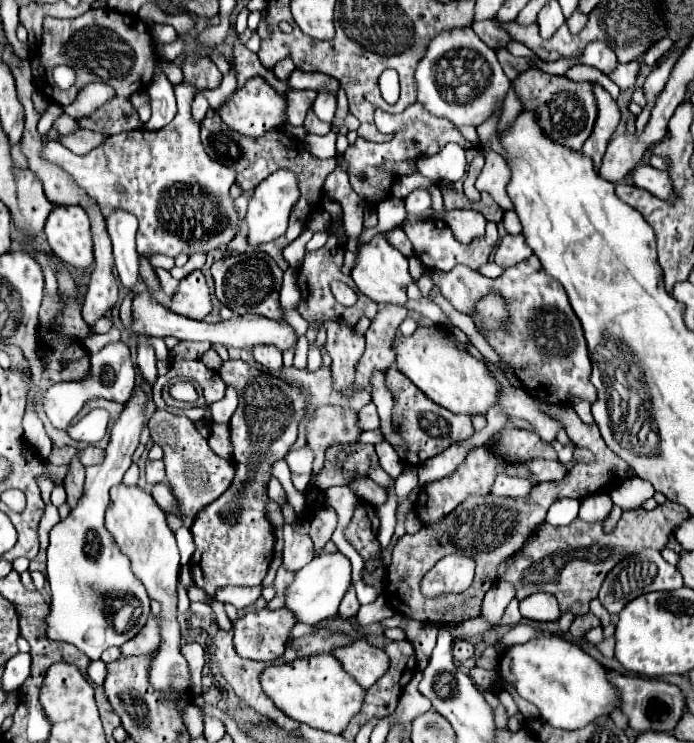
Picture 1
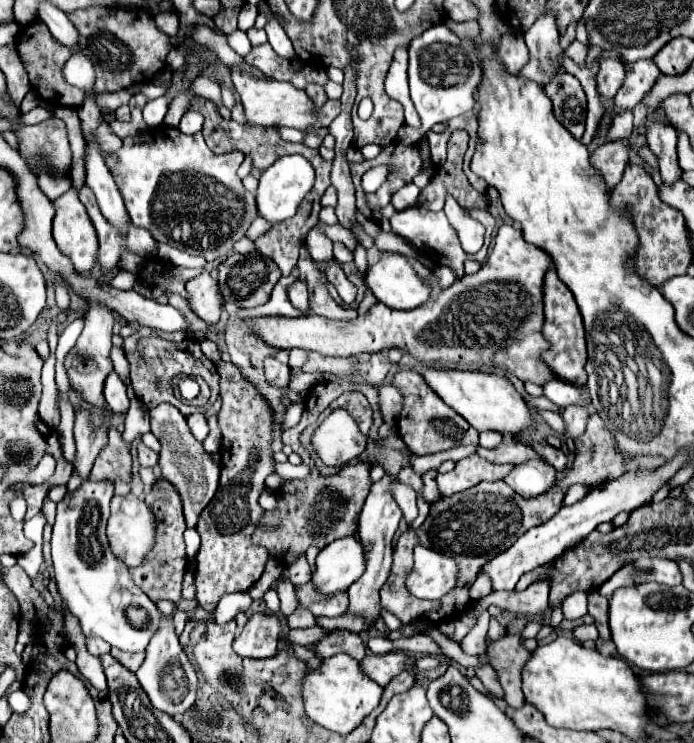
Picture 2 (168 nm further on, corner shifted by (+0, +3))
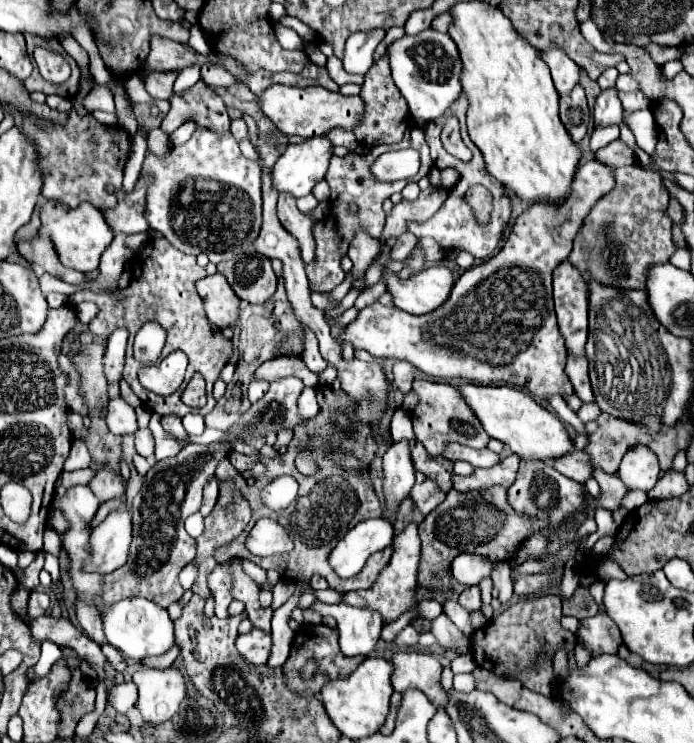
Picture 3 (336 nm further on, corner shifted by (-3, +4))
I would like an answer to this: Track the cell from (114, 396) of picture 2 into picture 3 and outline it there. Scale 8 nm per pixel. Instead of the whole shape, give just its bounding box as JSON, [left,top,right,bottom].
[106,397,138,437]

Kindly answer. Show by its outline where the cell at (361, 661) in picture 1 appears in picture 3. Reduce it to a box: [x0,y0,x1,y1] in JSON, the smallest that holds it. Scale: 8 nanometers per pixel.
[392,651,448,709]

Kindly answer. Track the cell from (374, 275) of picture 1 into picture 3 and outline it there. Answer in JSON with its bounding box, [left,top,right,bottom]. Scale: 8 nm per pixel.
[384,265,454,315]

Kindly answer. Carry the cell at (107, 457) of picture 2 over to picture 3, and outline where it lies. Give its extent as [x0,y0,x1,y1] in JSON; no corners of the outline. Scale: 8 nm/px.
[90,467,124,503]

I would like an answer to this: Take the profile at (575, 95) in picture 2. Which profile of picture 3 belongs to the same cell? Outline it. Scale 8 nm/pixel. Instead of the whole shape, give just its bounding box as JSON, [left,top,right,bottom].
[560,85,590,143]

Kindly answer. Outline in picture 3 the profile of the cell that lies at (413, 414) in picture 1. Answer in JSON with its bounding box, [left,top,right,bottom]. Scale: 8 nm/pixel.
[412,379,490,455]

